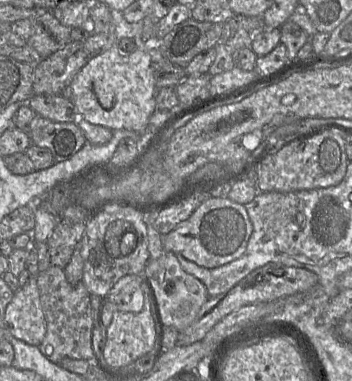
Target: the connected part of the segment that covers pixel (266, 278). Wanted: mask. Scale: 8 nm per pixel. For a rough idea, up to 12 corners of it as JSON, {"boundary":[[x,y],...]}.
{"boundary":[[268,263],[209,297],[178,346],[202,341],[242,306],[317,286],[308,269]]}

